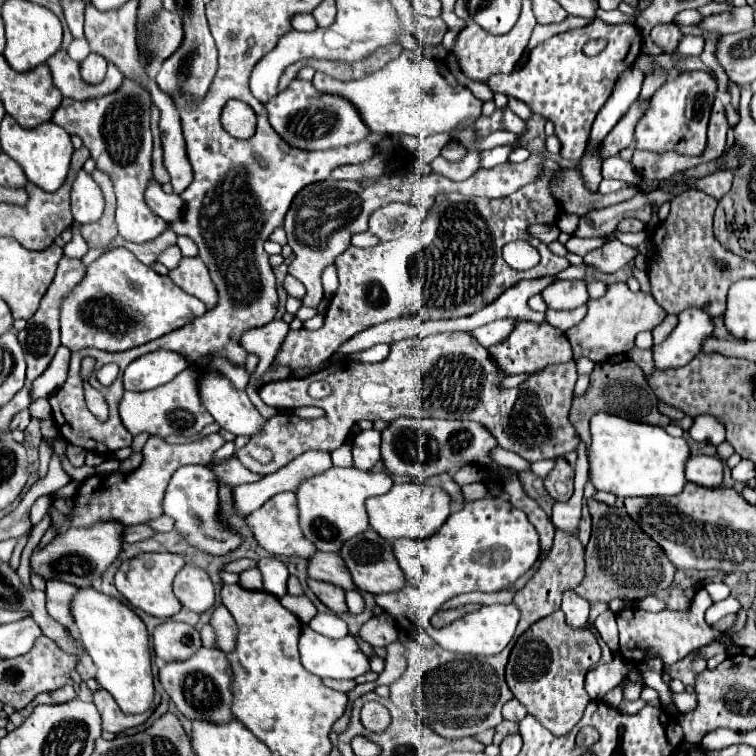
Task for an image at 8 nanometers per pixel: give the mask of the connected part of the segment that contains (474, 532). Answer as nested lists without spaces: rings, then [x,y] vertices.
[[[482,498],[482,500],[466,502],[462,510],[450,514],[450,518],[444,522],[444,526],[436,536],[428,540],[412,540],[412,538],[394,540],[392,548],[400,568],[406,574],[408,584],[398,592],[376,596],[376,602],[384,612],[388,612],[398,622],[398,626],[400,626],[400,618],[406,618],[416,626],[426,626],[432,614],[440,608],[440,604],[444,604],[448,598],[456,594],[474,592],[474,590],[480,592],[504,590],[512,586],[518,576],[528,572],[540,558],[540,540],[536,528],[532,528],[528,516],[518,508],[514,508],[512,502],[506,498]]]

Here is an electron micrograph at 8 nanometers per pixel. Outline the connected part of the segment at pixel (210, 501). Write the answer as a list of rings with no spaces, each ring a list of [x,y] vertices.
[[[206,466],[178,468],[166,488],[164,514],[176,520],[176,530],[182,532],[192,546],[214,556],[224,556],[230,550],[238,548],[240,538],[218,522],[216,510],[218,510],[218,482],[214,474]]]

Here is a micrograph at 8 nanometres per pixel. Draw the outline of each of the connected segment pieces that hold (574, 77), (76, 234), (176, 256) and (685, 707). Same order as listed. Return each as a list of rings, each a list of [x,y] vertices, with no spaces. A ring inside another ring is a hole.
[[[596,18],[586,28],[568,30],[552,36],[550,40],[544,40],[530,51],[528,62],[520,68],[520,72],[492,76],[488,80],[488,86],[492,88],[492,92],[502,92],[506,96],[514,96],[526,102],[532,112],[550,120],[562,144],[560,156],[578,162],[588,146],[590,128],[598,110],[612,94],[616,78],[622,74],[622,70],[630,66],[628,52],[634,38],[640,38],[640,30],[634,24],[612,26]],[[598,38],[608,40],[606,48],[598,56],[586,56],[586,42]]]
[[[80,222],[72,224],[72,240],[64,246],[64,256],[68,256],[68,258],[82,258],[88,252],[88,246],[84,244],[80,228],[82,228]]]
[[[177,245],[168,247],[165,251],[162,252],[162,255],[159,255],[156,262],[166,264],[168,270],[176,268],[178,262],[182,259],[180,249]]]
[[[684,692],[684,694],[674,694],[674,704],[678,708],[678,712],[692,712],[692,708],[696,708],[696,692]]]

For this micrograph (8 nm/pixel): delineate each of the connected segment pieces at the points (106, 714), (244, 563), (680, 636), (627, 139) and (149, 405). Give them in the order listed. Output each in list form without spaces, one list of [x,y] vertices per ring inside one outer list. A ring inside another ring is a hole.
[[[102,688],[94,692],[94,704],[96,704],[96,708],[100,712],[100,718],[102,718],[102,730],[112,732],[112,734],[120,734],[120,732],[124,732],[128,728],[144,724],[154,712],[154,708],[150,708],[144,714],[124,714],[118,708],[118,704],[114,702],[114,698]]]
[[[238,558],[238,560],[232,560],[228,564],[224,564],[224,570],[226,572],[242,572],[246,568],[254,568],[256,566],[256,560],[250,560],[250,558]]]
[[[700,588],[700,590],[696,590],[692,604],[686,608],[686,612],[676,612],[676,610],[644,612],[638,608],[620,610],[616,614],[616,622],[618,622],[618,630],[620,630],[622,658],[628,662],[636,662],[636,664],[646,662],[650,658],[660,658],[664,662],[664,666],[670,666],[670,664],[678,662],[680,658],[684,658],[686,654],[694,652],[696,648],[706,646],[706,644],[714,644],[714,642],[718,642],[726,648],[726,656],[742,652],[742,648],[732,640],[732,636],[728,632],[716,630],[706,624],[704,612],[708,610],[708,606],[712,606],[712,598],[704,588]]]
[[[640,98],[634,100],[634,104],[628,108],[628,112],[618,120],[618,124],[604,138],[604,142],[602,142],[602,156],[604,158],[616,156],[622,148],[632,144],[634,126],[642,118],[642,114],[648,110],[648,106],[650,106],[650,98],[648,100],[640,100]]]
[[[194,366],[180,372],[172,382],[146,392],[124,392],[120,402],[120,418],[130,434],[158,434],[158,436],[194,436],[212,422],[212,414],[204,408],[198,392],[198,370]]]

